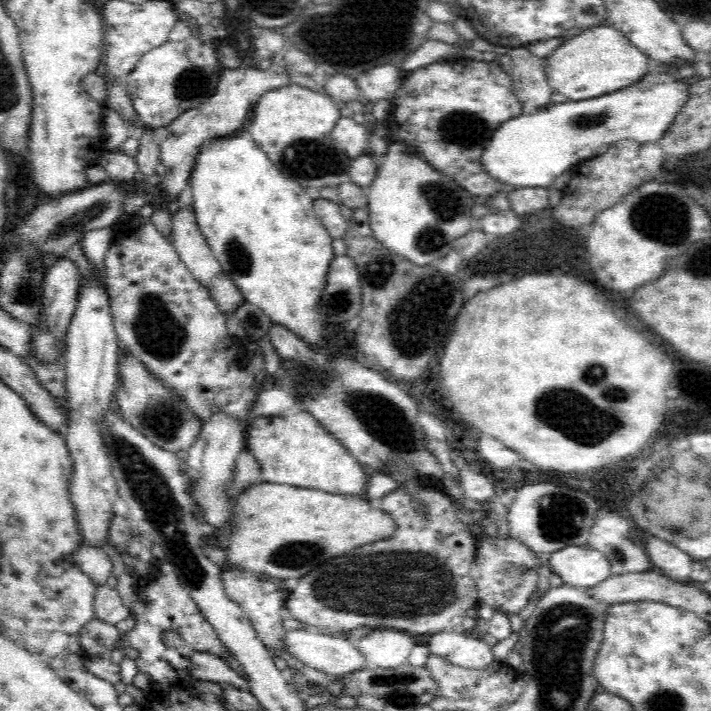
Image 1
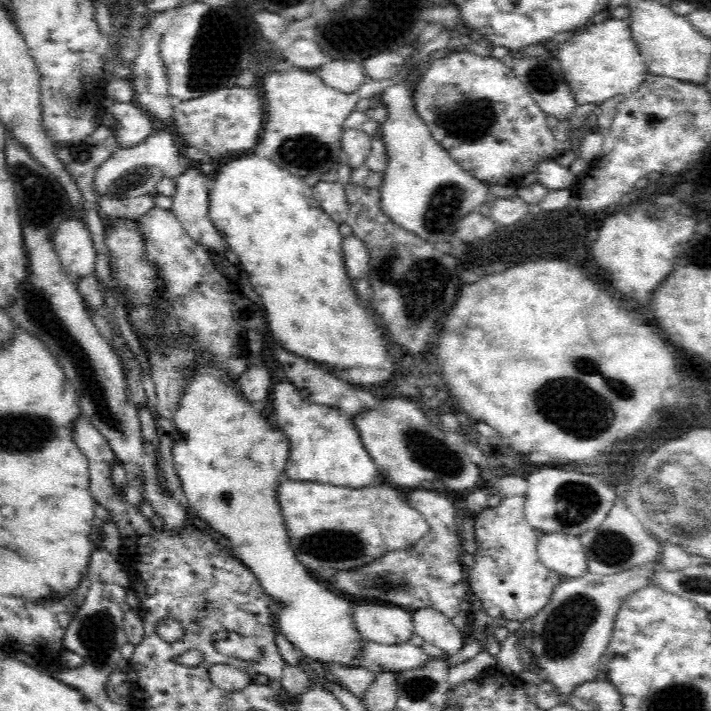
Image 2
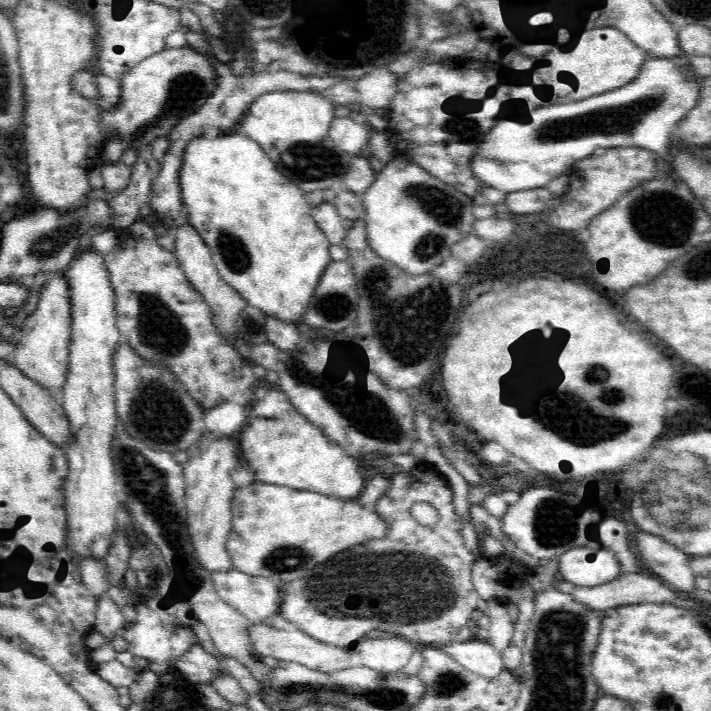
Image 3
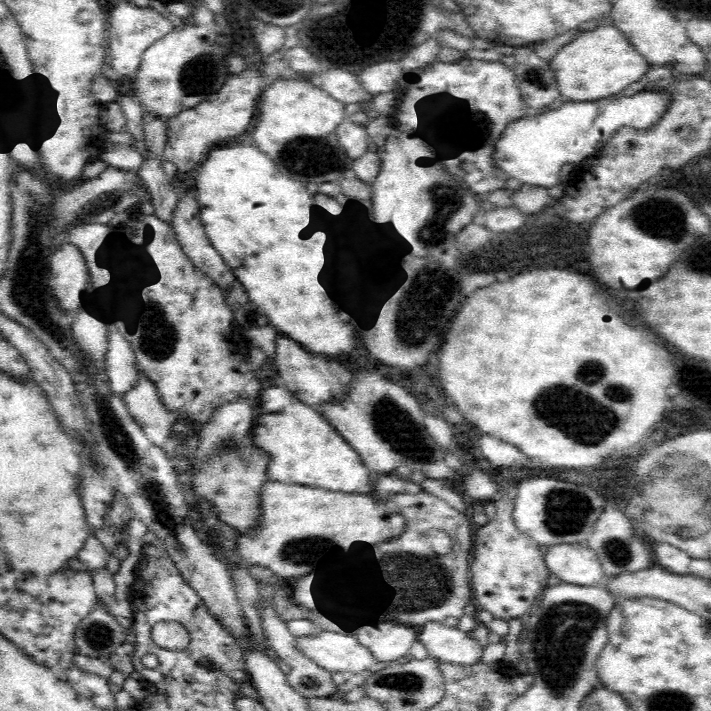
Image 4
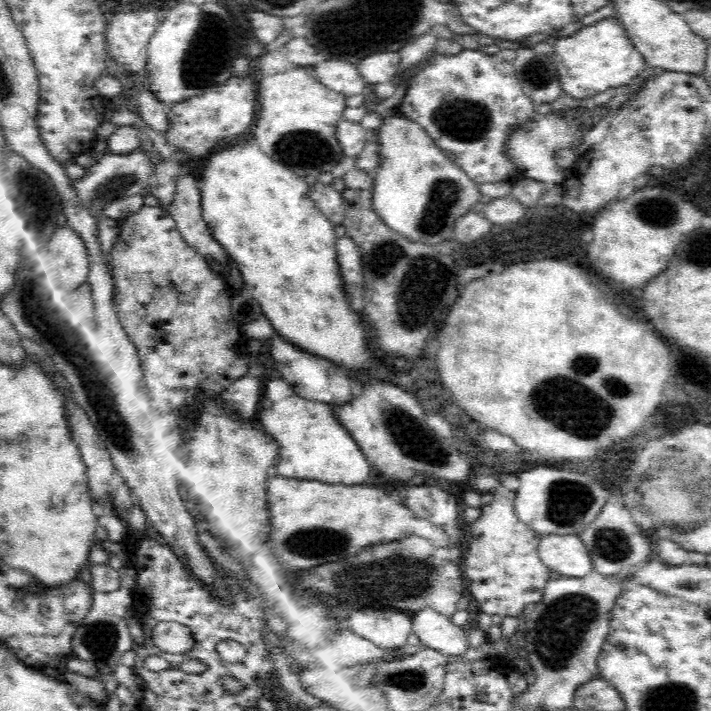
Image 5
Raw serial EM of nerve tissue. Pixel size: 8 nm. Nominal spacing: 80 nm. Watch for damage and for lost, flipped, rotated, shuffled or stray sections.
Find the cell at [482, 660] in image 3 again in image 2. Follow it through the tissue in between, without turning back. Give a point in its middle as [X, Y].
[430, 625]

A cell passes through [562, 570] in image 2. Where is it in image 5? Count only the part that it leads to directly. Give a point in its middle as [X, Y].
[565, 554]

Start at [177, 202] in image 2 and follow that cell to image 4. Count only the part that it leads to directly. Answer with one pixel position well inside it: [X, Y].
[187, 223]

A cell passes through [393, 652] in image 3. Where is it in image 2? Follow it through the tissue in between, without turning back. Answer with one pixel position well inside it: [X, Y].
[379, 623]

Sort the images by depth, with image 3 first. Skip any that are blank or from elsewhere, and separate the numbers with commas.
3, 1, 4, 5, 2

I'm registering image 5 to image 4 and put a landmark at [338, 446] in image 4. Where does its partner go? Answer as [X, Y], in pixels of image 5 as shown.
[335, 441]

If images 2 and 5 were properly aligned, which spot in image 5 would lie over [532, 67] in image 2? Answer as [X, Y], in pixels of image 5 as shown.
[529, 62]

